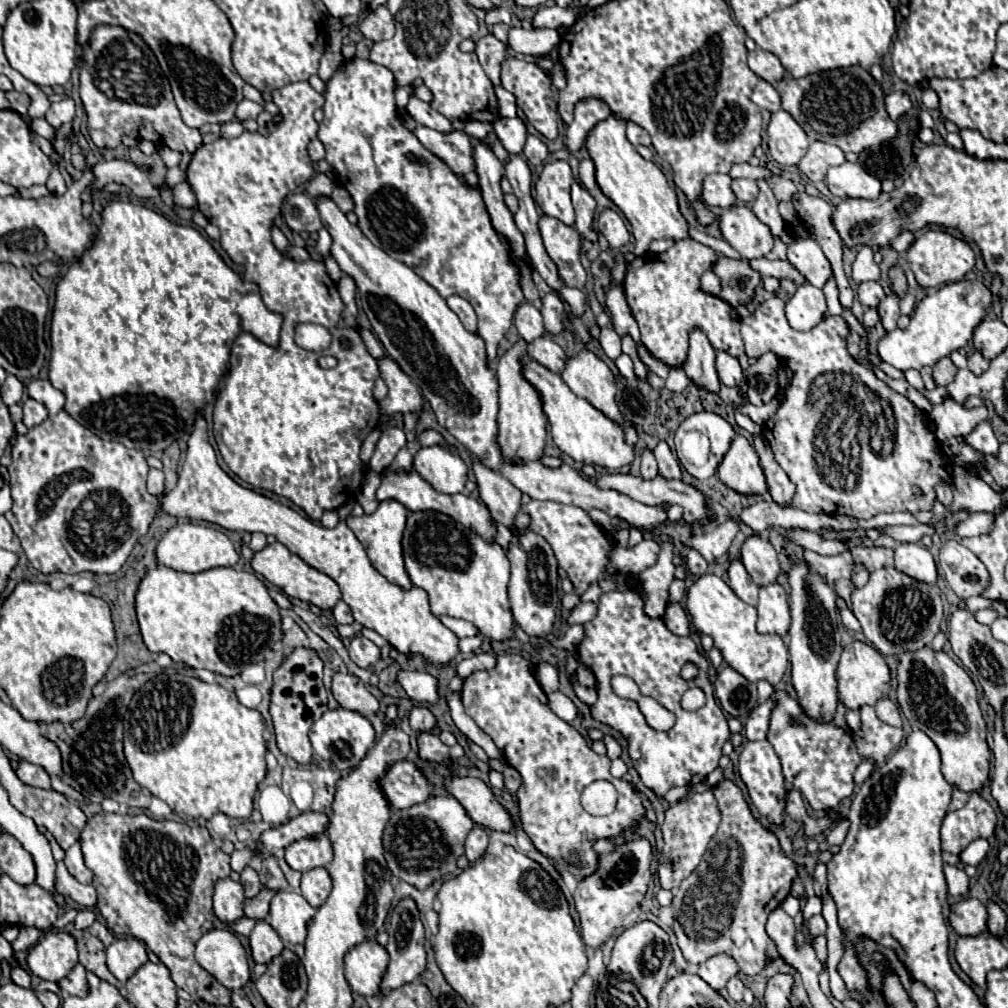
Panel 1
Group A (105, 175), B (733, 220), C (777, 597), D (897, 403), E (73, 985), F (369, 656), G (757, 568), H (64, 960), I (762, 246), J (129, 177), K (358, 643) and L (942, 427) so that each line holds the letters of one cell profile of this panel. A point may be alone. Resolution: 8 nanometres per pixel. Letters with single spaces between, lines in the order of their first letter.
A J
B I
C
D
E
F K
G
H
L

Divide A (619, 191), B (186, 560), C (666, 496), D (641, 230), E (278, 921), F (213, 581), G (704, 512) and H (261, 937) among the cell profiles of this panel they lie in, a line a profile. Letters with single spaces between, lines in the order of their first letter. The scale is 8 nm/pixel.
A D
B
C G
E
F
H

